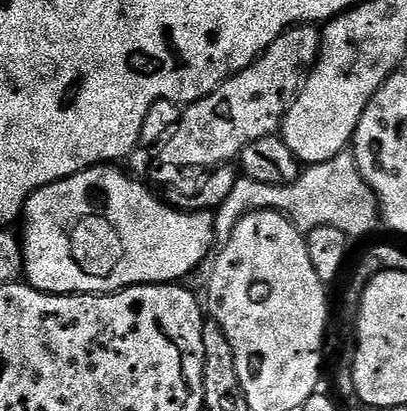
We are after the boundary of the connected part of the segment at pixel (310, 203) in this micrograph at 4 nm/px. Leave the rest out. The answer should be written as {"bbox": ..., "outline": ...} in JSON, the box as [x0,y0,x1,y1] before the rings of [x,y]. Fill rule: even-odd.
{"bbox":[215,152,379,242],"outline":[[[349,152],[336,154],[326,162],[306,165],[301,175],[286,186],[259,184],[259,180],[238,176],[235,188],[231,188],[227,200],[223,200],[223,204],[215,211],[217,242],[226,242],[231,232],[235,232],[235,224],[239,224],[243,216],[256,210],[278,210],[302,232],[324,226],[339,228],[339,232],[343,232],[351,240],[365,238],[379,226],[377,198],[367,180],[363,180],[353,155]]]}

